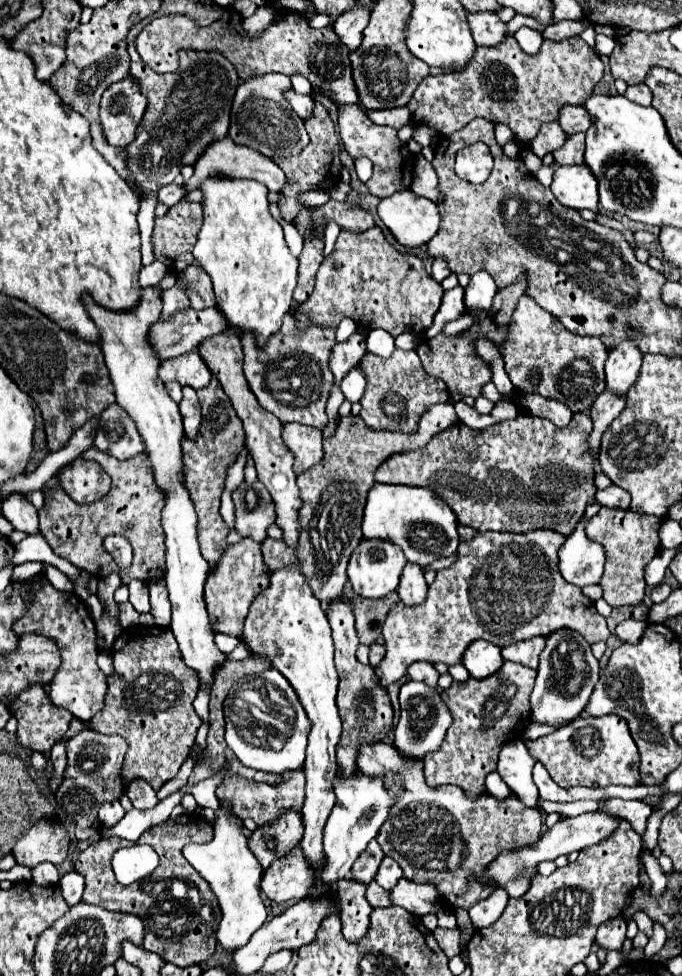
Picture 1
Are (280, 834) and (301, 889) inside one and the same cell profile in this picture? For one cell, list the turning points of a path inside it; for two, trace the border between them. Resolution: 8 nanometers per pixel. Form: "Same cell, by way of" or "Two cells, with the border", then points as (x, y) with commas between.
Two cells, with the border (263, 871), (266, 871), (274, 860), (292, 851), (292, 848), (295, 848), (300, 843)

